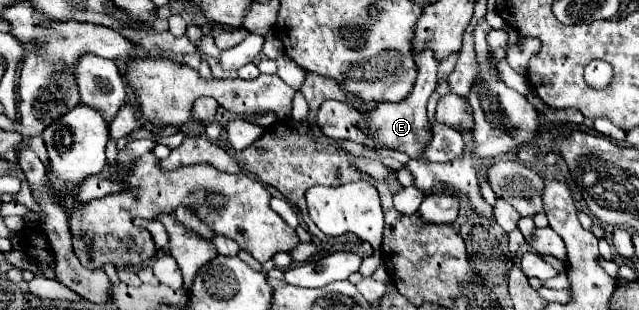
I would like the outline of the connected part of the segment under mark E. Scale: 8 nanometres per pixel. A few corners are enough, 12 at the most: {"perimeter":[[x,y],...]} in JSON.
{"perimeter":[[431,49],[415,53],[419,75],[401,103],[363,111],[365,135],[423,159],[433,139],[425,107],[437,87]]}

